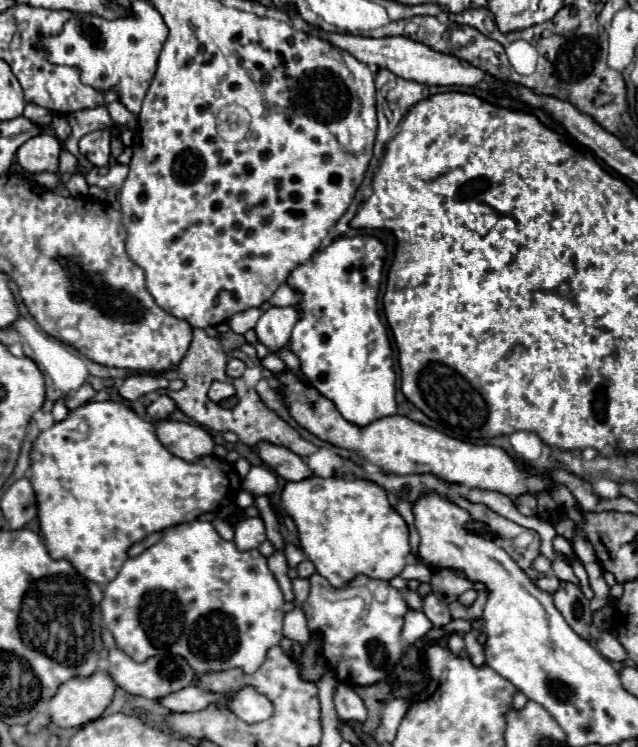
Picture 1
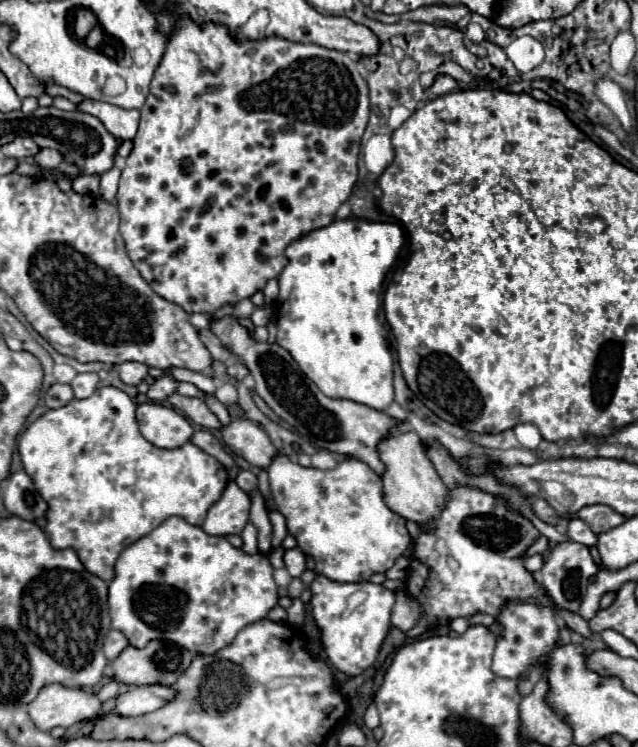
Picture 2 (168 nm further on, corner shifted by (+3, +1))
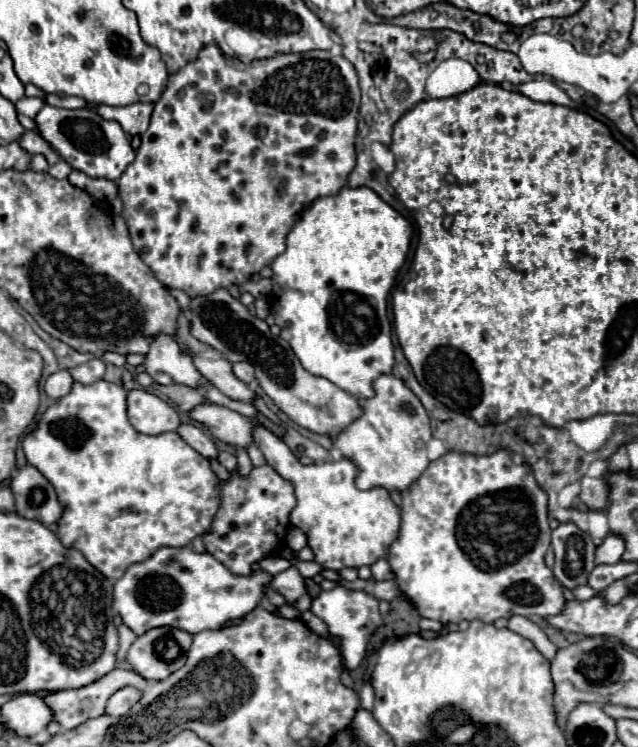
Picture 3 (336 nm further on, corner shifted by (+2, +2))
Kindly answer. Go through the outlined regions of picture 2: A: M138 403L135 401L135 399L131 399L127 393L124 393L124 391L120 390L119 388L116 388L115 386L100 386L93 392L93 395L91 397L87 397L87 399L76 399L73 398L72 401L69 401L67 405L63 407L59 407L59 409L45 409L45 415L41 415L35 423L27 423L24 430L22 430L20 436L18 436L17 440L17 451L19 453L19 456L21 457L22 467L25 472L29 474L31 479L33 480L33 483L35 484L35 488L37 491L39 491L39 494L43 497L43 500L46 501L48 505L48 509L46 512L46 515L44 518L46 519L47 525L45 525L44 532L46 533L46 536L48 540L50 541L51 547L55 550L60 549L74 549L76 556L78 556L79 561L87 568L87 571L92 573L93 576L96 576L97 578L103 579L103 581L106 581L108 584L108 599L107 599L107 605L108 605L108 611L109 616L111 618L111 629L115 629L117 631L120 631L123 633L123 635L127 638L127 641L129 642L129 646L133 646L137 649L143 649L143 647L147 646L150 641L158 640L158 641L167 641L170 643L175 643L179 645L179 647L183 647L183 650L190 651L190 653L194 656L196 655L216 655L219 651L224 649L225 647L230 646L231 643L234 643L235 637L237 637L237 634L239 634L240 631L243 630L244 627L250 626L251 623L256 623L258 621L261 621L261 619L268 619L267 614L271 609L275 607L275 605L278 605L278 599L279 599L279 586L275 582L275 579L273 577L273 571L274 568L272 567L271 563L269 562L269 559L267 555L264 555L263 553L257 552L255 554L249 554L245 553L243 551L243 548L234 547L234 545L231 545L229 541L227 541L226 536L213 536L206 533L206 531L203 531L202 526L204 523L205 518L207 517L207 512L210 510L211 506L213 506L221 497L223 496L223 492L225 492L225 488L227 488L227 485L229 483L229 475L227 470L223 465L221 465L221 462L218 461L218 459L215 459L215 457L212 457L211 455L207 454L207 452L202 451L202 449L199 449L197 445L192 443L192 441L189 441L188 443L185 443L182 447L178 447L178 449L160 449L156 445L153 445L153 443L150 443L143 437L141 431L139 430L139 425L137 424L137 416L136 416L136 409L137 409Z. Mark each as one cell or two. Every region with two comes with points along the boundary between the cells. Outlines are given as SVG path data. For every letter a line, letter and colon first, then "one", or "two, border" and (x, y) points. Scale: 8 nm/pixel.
A: two, border (201, 527), (180, 516), (167, 517), (118, 555), (113, 565), (114, 575), (107, 582)

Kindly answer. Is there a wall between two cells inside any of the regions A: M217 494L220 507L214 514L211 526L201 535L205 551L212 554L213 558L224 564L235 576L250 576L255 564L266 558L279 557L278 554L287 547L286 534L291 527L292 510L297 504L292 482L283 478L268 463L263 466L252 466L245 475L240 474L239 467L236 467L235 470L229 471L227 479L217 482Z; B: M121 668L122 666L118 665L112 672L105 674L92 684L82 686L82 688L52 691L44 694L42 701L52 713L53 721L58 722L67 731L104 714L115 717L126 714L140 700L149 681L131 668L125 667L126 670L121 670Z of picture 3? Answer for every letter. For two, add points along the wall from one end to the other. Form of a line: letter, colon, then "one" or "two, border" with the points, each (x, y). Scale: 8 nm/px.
A: one
B: two, border (142, 691), (130, 686), (120, 687), (106, 701), (104, 713)

